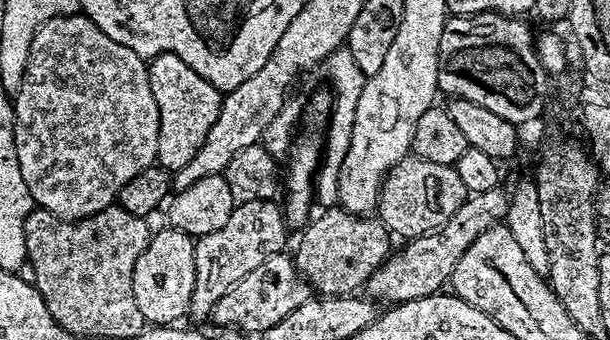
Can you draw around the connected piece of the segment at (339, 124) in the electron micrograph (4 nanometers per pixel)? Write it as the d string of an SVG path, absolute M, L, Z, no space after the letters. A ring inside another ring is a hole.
M349 48L331 54L324 63L324 70L330 73L329 85L334 95L334 111L330 113L330 124L324 135L324 157L316 179L316 202L319 207L330 208L338 200L340 164L344 164L344 156L348 156L348 144L352 144L352 124L356 124L356 104L360 101L360 92L364 92L367 77L364 72L360 72L356 60L352 60Z

